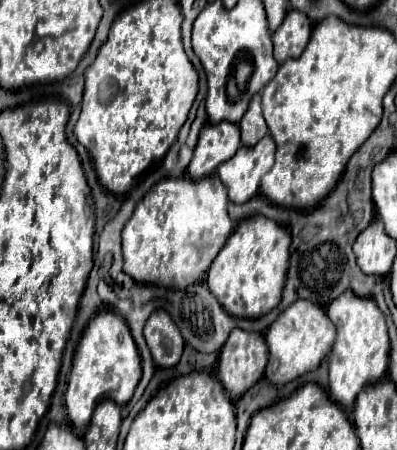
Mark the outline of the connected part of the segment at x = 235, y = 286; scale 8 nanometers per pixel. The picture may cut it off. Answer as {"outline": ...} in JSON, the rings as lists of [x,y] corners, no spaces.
{"outline":[[[262,215],[246,219],[230,235],[224,249],[212,261],[206,285],[218,299],[222,309],[232,317],[258,319],[270,313],[282,299],[290,259],[290,231]]]}

